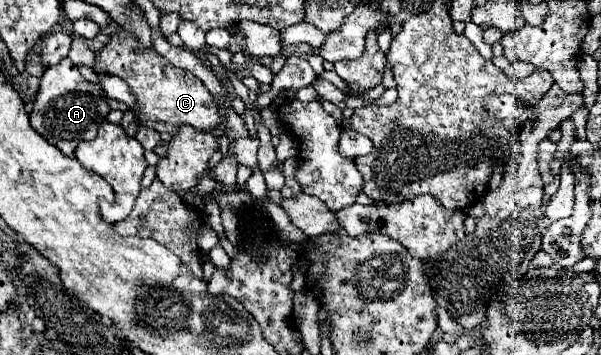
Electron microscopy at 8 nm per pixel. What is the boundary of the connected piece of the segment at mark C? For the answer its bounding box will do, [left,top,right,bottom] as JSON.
[95,31,223,135]

